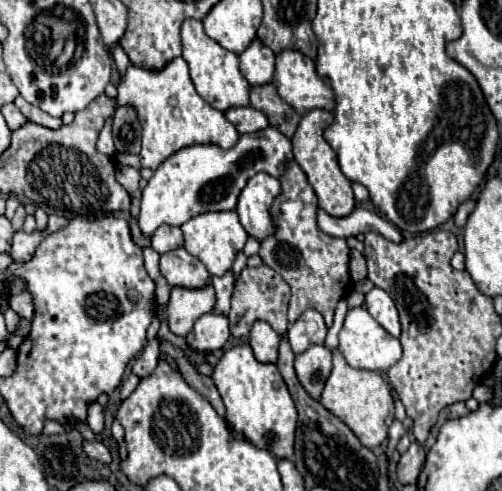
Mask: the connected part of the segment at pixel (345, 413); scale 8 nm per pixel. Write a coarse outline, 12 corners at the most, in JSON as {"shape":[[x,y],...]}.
{"shape":[[337,349],[319,403],[375,449],[395,417],[389,385]]}

